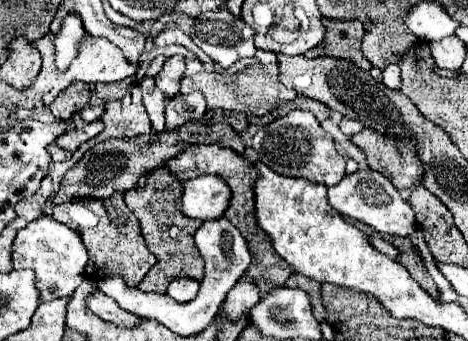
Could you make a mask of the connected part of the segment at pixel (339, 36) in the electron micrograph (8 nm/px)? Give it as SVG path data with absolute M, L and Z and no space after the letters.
M324 18L322 24L326 26L326 36L322 44L318 44L314 50L306 52L308 58L312 56L334 56L334 58L346 58L360 66L362 70L370 70L372 64L362 56L360 50L360 36L364 36L364 26L358 20L330 20Z

